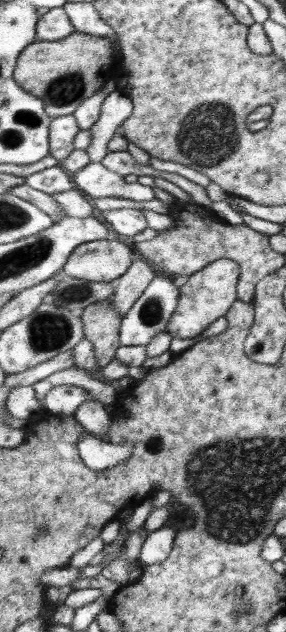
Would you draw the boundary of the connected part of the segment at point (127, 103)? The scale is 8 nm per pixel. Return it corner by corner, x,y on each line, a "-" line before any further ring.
115,90
101,103
101,113
97,117
95,124
91,126
91,145
86,152
93,162
101,162
103,157
109,152
107,144
109,140
118,132
118,128
123,121
131,115
133,111
133,102
125,94

